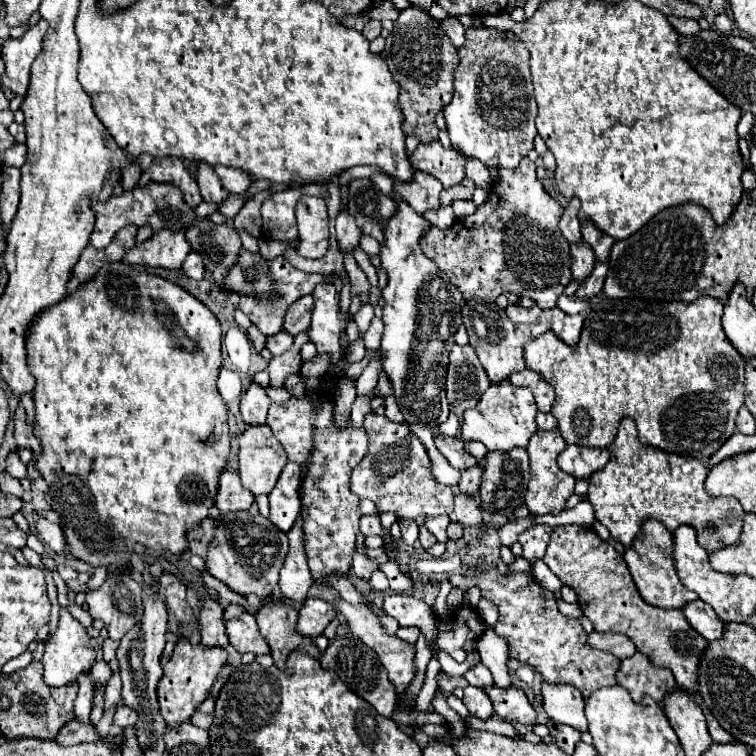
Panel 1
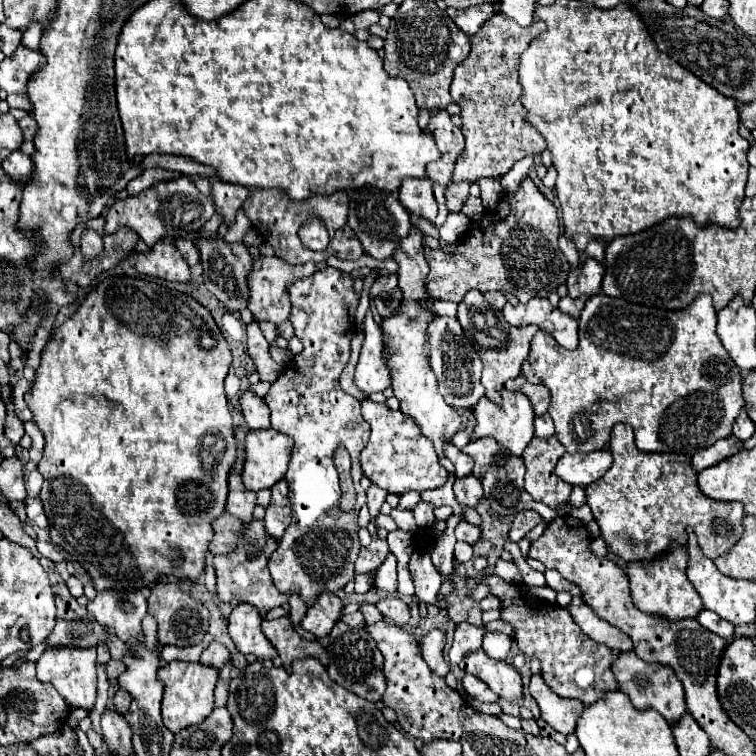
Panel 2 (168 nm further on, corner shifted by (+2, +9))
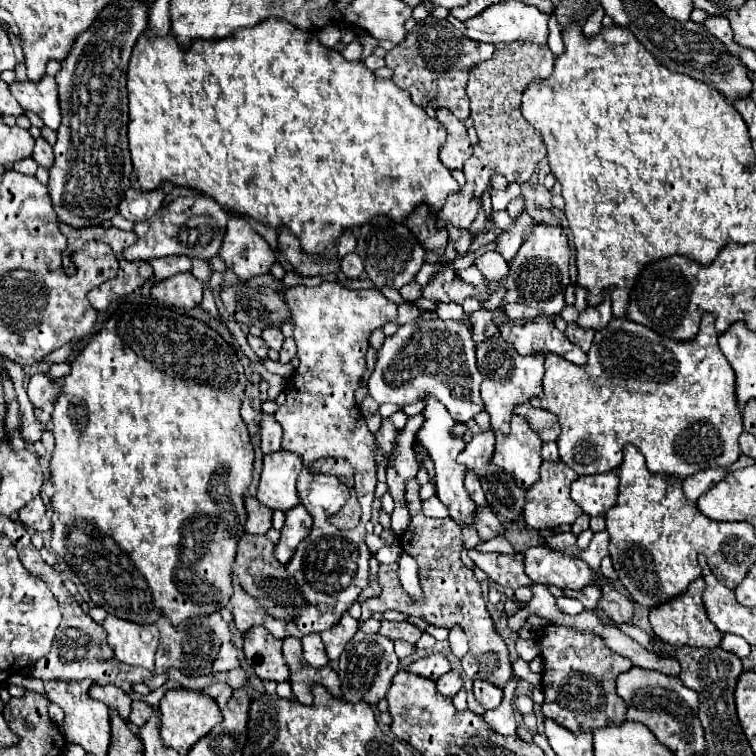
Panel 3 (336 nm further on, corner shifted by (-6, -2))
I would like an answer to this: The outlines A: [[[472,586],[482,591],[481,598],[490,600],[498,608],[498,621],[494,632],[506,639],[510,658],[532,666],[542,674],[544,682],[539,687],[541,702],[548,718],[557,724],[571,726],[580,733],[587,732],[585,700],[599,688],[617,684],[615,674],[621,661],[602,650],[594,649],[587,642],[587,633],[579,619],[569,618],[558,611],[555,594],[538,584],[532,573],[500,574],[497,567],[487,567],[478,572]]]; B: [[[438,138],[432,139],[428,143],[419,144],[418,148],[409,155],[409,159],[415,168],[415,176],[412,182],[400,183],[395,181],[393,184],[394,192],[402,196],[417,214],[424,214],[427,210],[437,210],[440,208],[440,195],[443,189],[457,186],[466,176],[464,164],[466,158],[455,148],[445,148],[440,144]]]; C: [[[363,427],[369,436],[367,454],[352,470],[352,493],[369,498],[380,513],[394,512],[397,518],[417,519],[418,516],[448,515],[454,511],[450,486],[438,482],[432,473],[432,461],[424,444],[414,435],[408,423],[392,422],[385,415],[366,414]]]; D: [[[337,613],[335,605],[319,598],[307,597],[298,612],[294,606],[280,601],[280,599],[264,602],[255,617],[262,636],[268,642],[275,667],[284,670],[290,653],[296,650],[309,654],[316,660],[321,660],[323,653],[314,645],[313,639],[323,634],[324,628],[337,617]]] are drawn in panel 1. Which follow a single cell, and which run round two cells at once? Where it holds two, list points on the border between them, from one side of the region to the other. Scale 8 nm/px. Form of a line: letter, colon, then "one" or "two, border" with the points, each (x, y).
A: two, border (544, 681), (552, 684), (566, 683), (573, 685), (585, 699)
B: two, border (415, 171), (429, 173), (443, 188)
C: one
D: two, border (299, 611), (295, 628), (301, 634), (307, 635), (312, 639)

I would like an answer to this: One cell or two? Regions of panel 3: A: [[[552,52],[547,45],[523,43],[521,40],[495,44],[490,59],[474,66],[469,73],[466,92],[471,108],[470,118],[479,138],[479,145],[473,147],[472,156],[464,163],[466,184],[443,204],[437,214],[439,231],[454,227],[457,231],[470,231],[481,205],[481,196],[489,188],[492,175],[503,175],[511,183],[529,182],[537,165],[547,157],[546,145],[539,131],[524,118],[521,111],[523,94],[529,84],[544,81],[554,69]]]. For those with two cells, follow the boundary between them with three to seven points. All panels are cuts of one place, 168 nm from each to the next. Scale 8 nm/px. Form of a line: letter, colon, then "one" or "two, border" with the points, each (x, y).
A: one

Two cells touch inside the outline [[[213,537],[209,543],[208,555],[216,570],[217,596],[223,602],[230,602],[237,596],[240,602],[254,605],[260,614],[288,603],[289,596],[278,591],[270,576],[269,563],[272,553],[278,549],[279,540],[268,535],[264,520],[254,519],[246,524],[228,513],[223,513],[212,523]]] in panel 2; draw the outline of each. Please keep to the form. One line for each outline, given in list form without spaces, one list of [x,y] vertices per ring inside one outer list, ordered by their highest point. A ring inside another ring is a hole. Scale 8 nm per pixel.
[[[223,513],[212,523],[213,537],[209,543],[208,555],[225,554],[235,549],[245,523],[228,513]]]
[[[252,518],[250,522],[246,522],[235,549],[211,557],[211,563],[216,570],[218,598],[223,602],[230,602],[233,596],[237,596],[240,602],[254,605],[262,615],[274,607],[288,603],[289,596],[278,591],[269,571],[272,553],[276,552],[278,545],[279,540],[268,535],[264,520]]]

